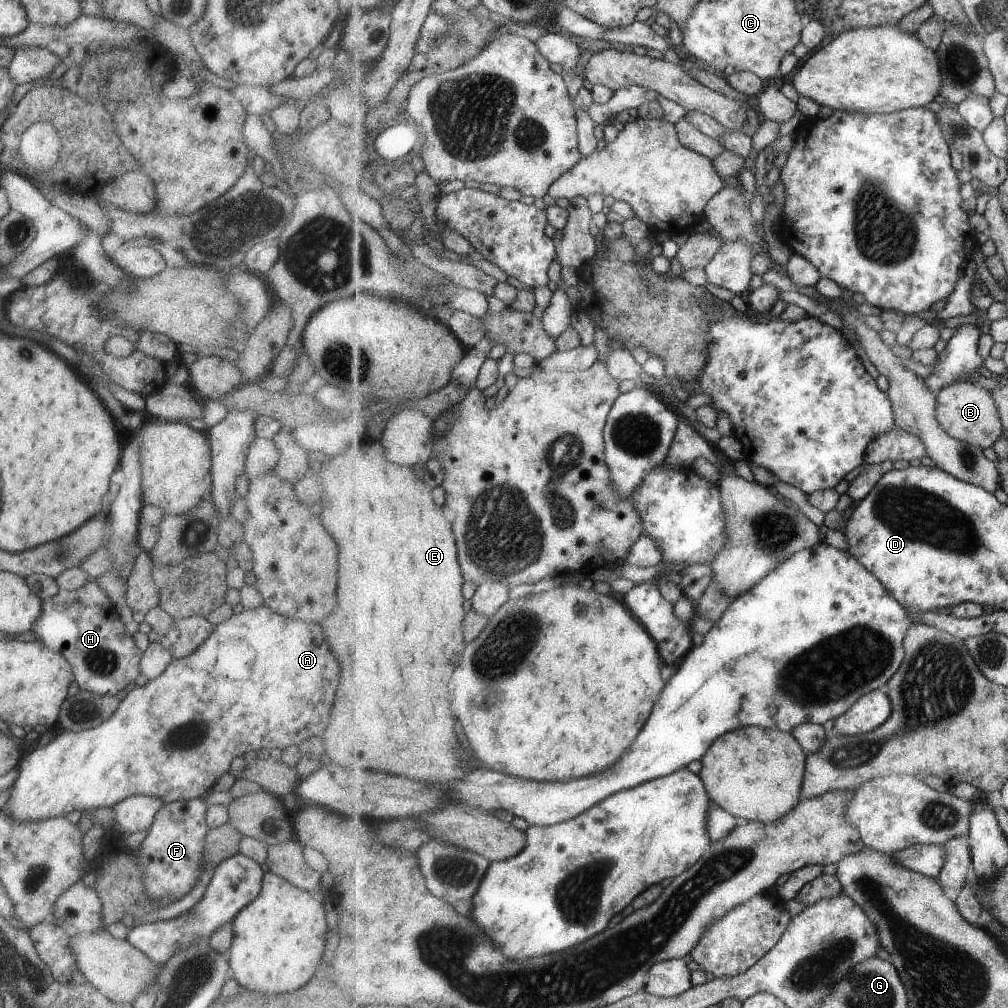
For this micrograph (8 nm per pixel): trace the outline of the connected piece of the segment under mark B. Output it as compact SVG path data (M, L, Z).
M961 380L941 389L937 397L936 412L939 424L949 436L967 445L977 446L981 450L993 446L999 440L999 436L1004 434L1002 416L999 414L995 396L991 396L989 390L976 383Z

